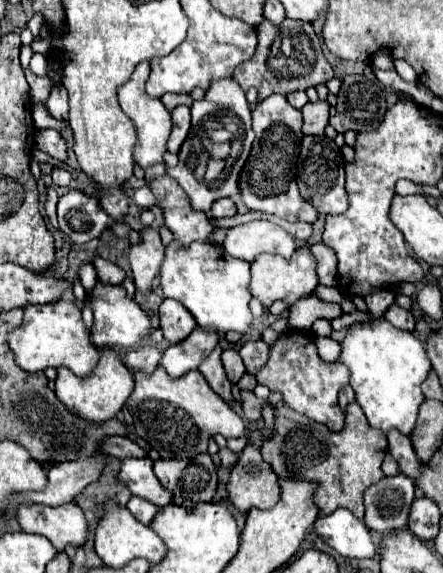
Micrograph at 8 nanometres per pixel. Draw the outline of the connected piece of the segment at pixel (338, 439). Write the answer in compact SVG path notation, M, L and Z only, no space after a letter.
M242 392L242 408L244 416L250 424L256 424L256 428L250 434L250 442L260 448L264 460L270 462L276 476L286 480L310 480L316 482L318 488L314 490L314 504L322 514L330 514L336 508L346 508L354 512L360 520L364 518L364 502L362 492L376 484L384 472L380 470L382 458L386 456L386 436L384 432L378 432L376 428L370 428L360 404L354 400L346 406L346 424L340 432L328 430L324 424L310 420L308 416L302 416L290 408L286 408L284 402L278 402L274 406L274 428L270 432L270 438L264 438L264 420L262 420L262 408L270 404L270 400L262 400L254 396L254 392Z

